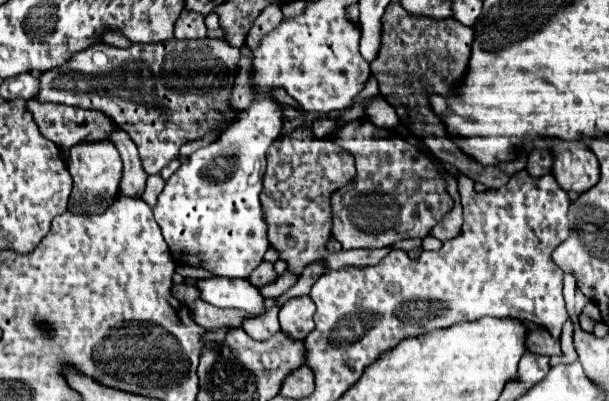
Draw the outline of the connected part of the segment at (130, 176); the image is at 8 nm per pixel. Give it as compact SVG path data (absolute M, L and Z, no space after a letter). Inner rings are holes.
M116 127L116 133L112 133L110 141L116 145L124 161L124 177L120 181L120 193L126 197L140 197L144 193L148 175L142 169L136 145L130 141L130 137L120 127Z

